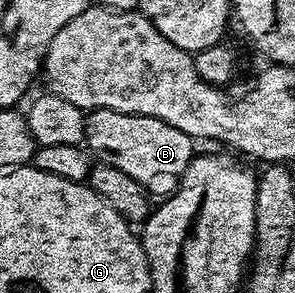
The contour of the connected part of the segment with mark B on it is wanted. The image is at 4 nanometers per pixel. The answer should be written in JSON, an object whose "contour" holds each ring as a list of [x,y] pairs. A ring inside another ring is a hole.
{"contour":[[[96,109],[86,116],[84,144],[101,163],[116,166],[116,170],[124,170],[124,174],[136,178],[136,182],[140,182],[140,186],[144,186],[147,193],[154,198],[165,198],[178,189],[179,180],[196,155],[196,149],[194,149],[196,141],[193,136],[184,134],[184,130],[176,130],[176,126],[168,126],[168,122],[160,122],[160,118],[118,113],[112,109]]]}

